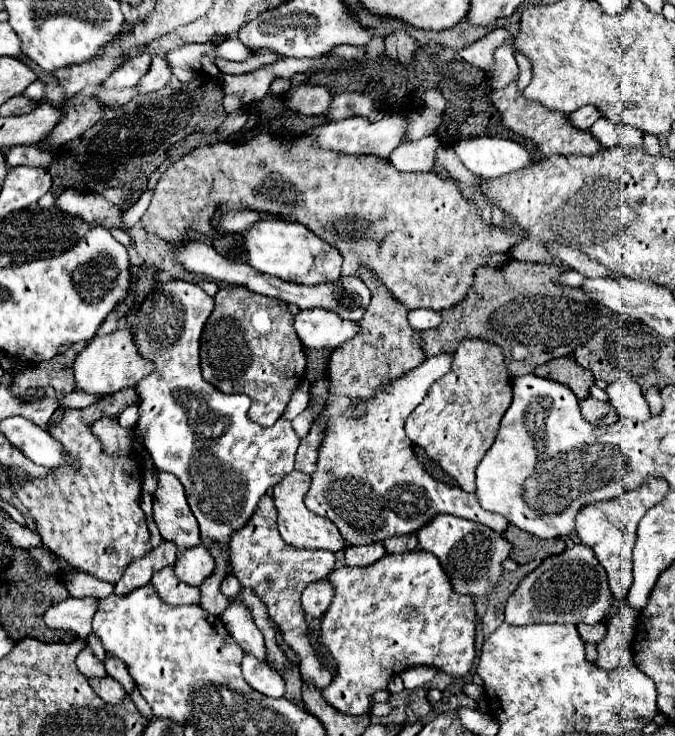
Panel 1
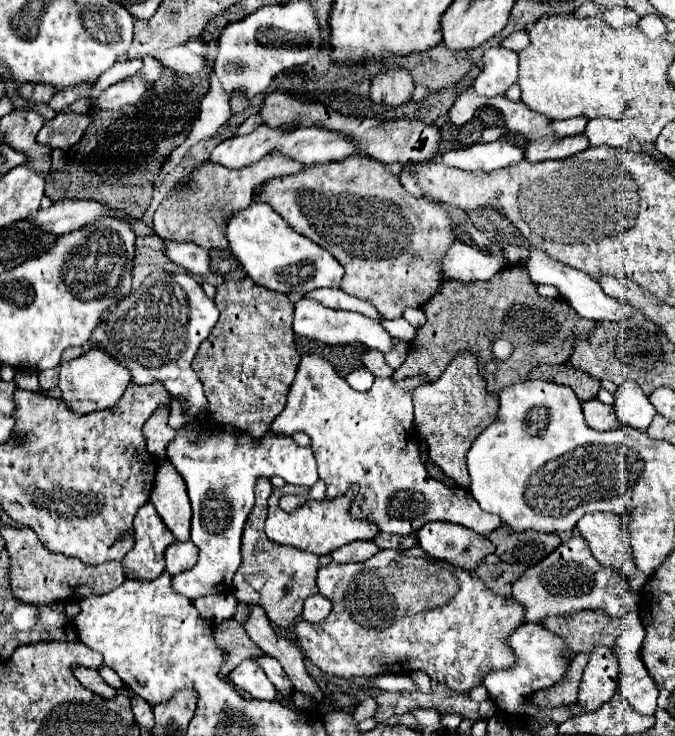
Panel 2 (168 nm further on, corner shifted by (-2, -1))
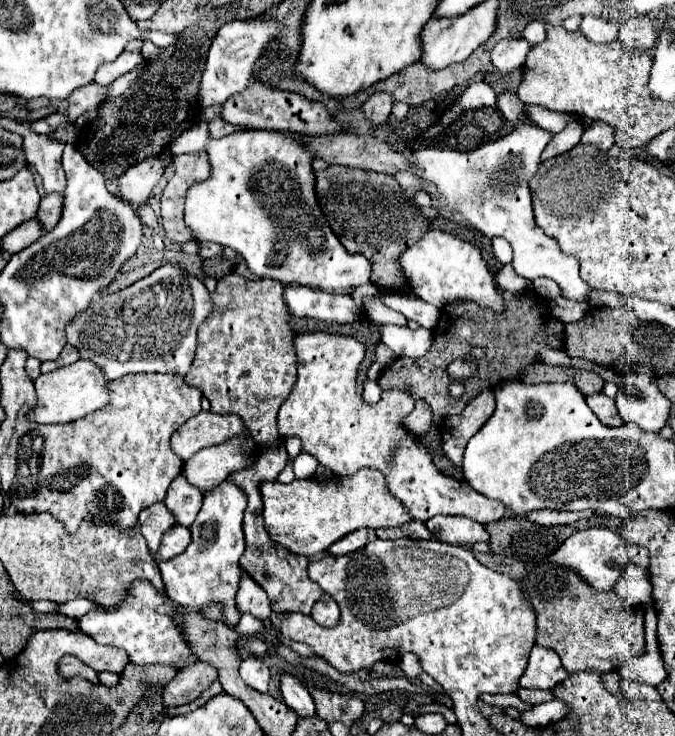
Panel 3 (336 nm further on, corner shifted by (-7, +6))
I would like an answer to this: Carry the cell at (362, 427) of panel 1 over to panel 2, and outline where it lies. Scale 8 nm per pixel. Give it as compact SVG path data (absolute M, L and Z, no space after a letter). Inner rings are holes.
M316 354L302 356L298 366L298 374L288 392L288 404L282 414L274 420L274 434L294 434L306 432L312 440L312 452L318 462L318 476L326 482L326 500L334 500L344 496L352 486L360 486L360 492L354 496L350 506L350 514L358 520L368 520L378 526L380 532L388 534L416 534L424 524L434 520L462 524L472 528L484 536L494 532L502 520L496 514L484 512L474 496L470 496L464 488L448 488L442 482L430 478L426 472L420 452L418 452L418 434L412 424L412 392L420 384L426 384L426 376L410 376L406 380L396 378L376 378L374 386L368 392L352 390L344 378L340 378L334 366Z

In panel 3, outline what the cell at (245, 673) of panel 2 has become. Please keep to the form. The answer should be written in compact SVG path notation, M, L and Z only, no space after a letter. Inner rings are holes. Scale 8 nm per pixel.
M247 657L241 661L239 667L239 675L245 681L245 685L249 685L251 689L259 691L259 693L267 693L269 687L269 667L263 663L263 659L259 657Z

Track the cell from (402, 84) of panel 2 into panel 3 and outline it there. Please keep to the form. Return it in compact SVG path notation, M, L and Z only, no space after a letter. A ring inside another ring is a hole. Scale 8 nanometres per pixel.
M375 93L367 99L367 103L363 105L363 113L365 113L365 119L371 127L377 127L377 125L383 125L389 115L391 115L391 109L393 109L393 101L391 97L387 97L385 93Z

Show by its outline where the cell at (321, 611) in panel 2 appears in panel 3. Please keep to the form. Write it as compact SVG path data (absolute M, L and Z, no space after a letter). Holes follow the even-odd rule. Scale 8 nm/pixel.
M323 595L323 599L315 603L315 609L311 611L311 617L321 627L335 627L339 623L339 607L333 601L331 595Z

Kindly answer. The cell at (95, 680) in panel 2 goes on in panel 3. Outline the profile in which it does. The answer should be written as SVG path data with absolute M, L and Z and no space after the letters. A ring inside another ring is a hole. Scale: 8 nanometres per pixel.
M65 655L61 661L59 661L59 675L63 677L63 679L71 679L71 677L77 677L77 675L81 675L83 679L87 679L87 681L91 681L91 683L97 683L97 673L91 669L91 667L87 667L83 661L79 661L77 657L71 657L71 655Z

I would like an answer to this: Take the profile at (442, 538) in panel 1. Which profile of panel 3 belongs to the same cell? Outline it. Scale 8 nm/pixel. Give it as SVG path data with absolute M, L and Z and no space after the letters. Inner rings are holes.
M435 515L427 523L433 539L453 545L473 545L477 541L489 541L487 531L481 523L469 517L453 517L453 515Z

